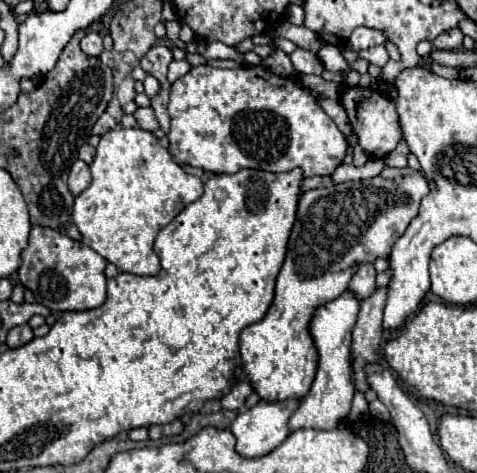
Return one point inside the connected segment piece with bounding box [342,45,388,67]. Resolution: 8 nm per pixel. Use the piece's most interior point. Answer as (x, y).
(377, 55)

